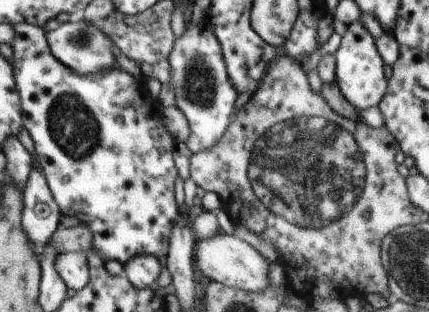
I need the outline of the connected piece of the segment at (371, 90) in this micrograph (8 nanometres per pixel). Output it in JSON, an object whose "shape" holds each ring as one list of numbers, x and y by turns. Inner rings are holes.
{"shape":[[357,19,348,25,339,48,334,53,336,57,336,84,341,93,357,110,366,110,378,105,385,95,388,79,385,78,385,63,377,49,374,37]]}

